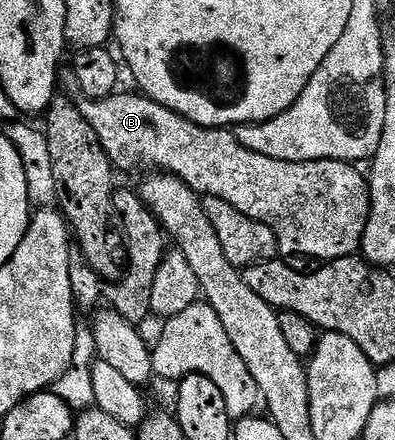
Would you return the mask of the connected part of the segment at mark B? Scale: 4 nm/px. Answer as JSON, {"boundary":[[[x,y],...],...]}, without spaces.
{"boundary":[[[114,94],[103,98],[102,100],[86,100],[80,101],[79,107],[83,118],[87,118],[87,122],[91,122],[91,130],[95,130],[95,134],[99,138],[99,142],[103,146],[103,150],[108,154],[109,160],[118,169],[121,168],[137,168],[146,160],[149,164],[158,164],[162,173],[170,176],[177,176],[189,189],[202,197],[218,196],[223,198],[223,202],[231,202],[231,206],[235,206],[235,210],[239,210],[243,214],[247,214],[251,218],[255,218],[255,222],[263,222],[267,226],[271,226],[271,230],[277,239],[277,250],[282,257],[293,258],[289,256],[310,256],[311,259],[317,260],[313,262],[328,262],[330,260],[338,260],[344,256],[354,255],[361,247],[361,238],[365,229],[366,219],[369,217],[369,182],[364,171],[360,172],[360,167],[354,166],[348,160],[308,160],[307,162],[283,162],[275,158],[267,158],[267,154],[255,154],[255,150],[247,150],[247,146],[243,146],[237,141],[236,135],[229,128],[204,128],[195,122],[191,122],[187,118],[183,118],[179,114],[175,114],[171,110],[167,110],[167,106],[163,106],[159,102],[149,99],[144,94],[136,94],[137,96],[121,96],[122,94]]]}

